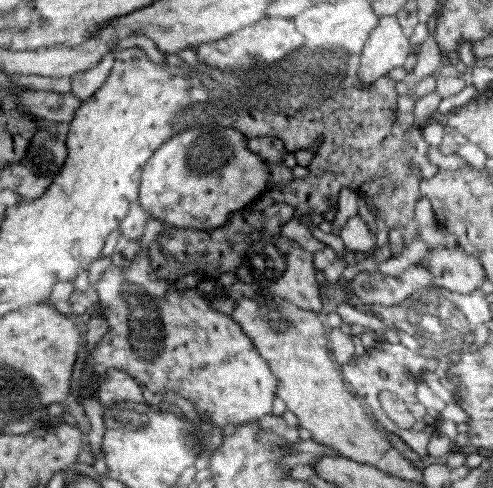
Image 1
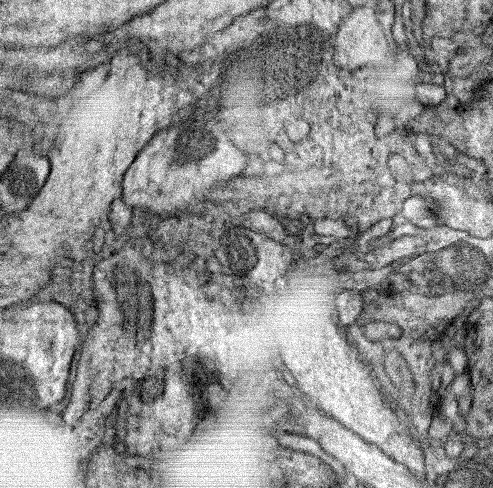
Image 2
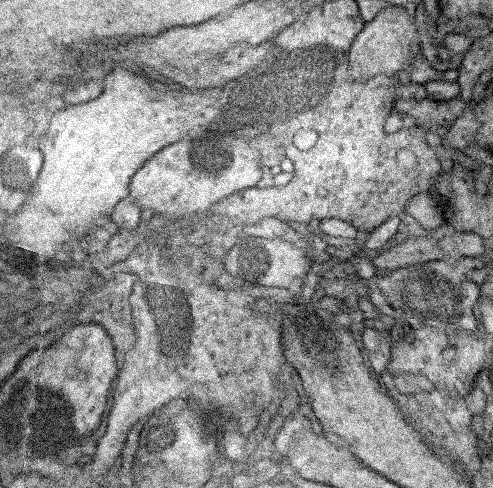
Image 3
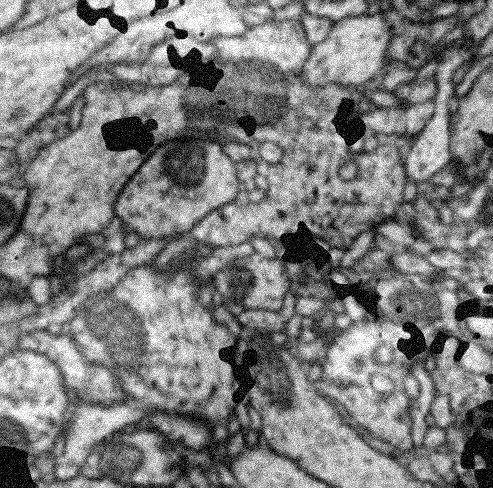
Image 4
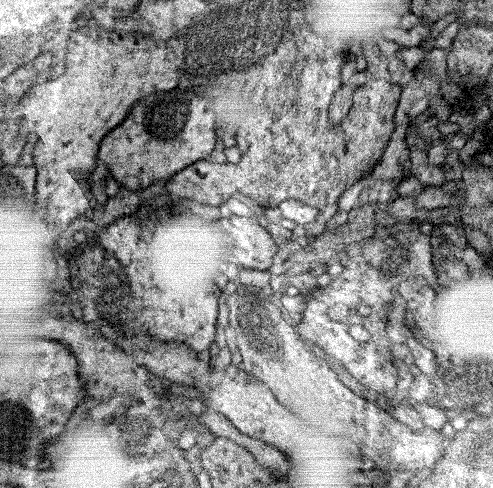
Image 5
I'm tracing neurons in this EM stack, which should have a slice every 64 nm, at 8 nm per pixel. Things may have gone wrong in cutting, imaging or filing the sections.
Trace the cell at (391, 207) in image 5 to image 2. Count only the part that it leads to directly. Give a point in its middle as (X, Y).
(352, 261)

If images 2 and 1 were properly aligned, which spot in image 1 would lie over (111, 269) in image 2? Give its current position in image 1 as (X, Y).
(118, 277)

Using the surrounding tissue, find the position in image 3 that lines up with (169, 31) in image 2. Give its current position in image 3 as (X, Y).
(169, 62)

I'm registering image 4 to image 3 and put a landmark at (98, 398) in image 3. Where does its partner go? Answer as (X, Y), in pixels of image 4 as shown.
(50, 421)

